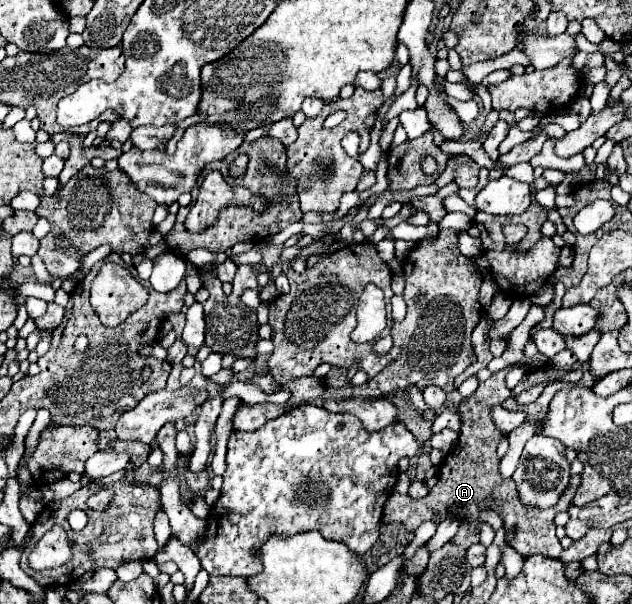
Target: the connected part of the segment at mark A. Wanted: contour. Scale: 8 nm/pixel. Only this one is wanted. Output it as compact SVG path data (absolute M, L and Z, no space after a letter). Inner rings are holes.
M512 363L506 369L492 373L494 381L486 379L484 383L478 385L478 389L468 399L464 399L458 405L458 413L460 413L460 419L462 419L460 439L458 439L458 445L444 457L442 465L440 465L440 479L432 487L432 491L422 499L412 499L410 495L392 493L386 501L386 505L384 505L382 521L400 521L400 523L404 523L404 527L408 531L416 531L424 521L430 521L434 517L438 517L440 521L458 519L460 527L458 527L458 533L452 537L450 543L468 549L470 545L480 541L480 523L482 523L480 511L492 509L502 517L506 533L514 531L514 537L508 543L518 553L522 553L524 557L534 555L534 553L548 555L548 557L560 557L562 545L560 545L556 531L554 531L554 527L556 527L554 515L568 509L568 505L572 503L572 497L578 489L580 477L570 479L568 487L564 489L566 493L560 495L558 503L552 509L538 509L534 505L522 503L514 479L504 479L504 477L500 477L500 471L498 471L500 463L496 459L496 447L506 437L506 433L500 431L494 425L490 411L492 411L492 407L502 405L510 397L510 391L504 385L504 377L506 377L508 369L512 369L516 365L522 365L522 363ZM486 393L490 395L490 399L484 399Z

